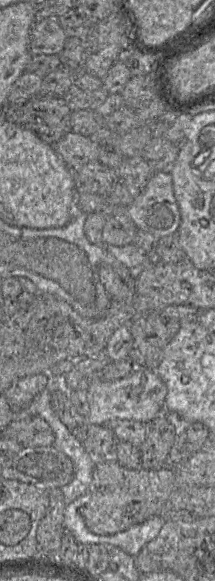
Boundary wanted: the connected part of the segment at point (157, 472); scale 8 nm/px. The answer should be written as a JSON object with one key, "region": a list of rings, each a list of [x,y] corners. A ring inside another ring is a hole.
{"region":[[[109,457],[97,461],[86,492],[89,501],[80,509],[80,513],[89,531],[96,535],[113,535],[161,514],[175,489],[175,468],[127,469]]]}

